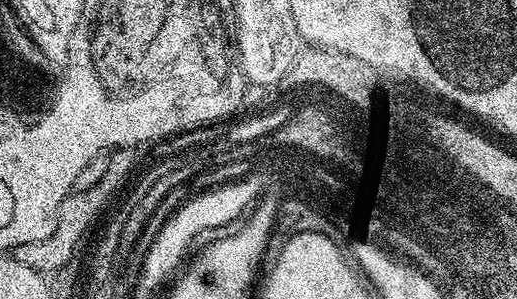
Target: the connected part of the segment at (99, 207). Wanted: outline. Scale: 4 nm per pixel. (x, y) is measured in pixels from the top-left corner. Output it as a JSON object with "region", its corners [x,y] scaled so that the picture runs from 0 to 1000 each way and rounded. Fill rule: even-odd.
{"region":[[[222,498],[213,508],[207,532],[207,562],[195,592],[178,625],[162,625],[151,645],[139,645],[118,686],[114,702],[114,749],[103,779],[87,806],[56,806],[56,819],[41,819],[33,833],[33,860],[44,880],[68,883],[68,893],[110,893],[130,870],[132,856],[145,843],[145,829],[157,809],[164,766],[180,739],[180,726],[193,706],[207,706],[201,689],[201,666],[219,656],[222,639],[238,625],[238,595],[253,572],[253,542],[261,532],[263,508],[253,498]]]}

